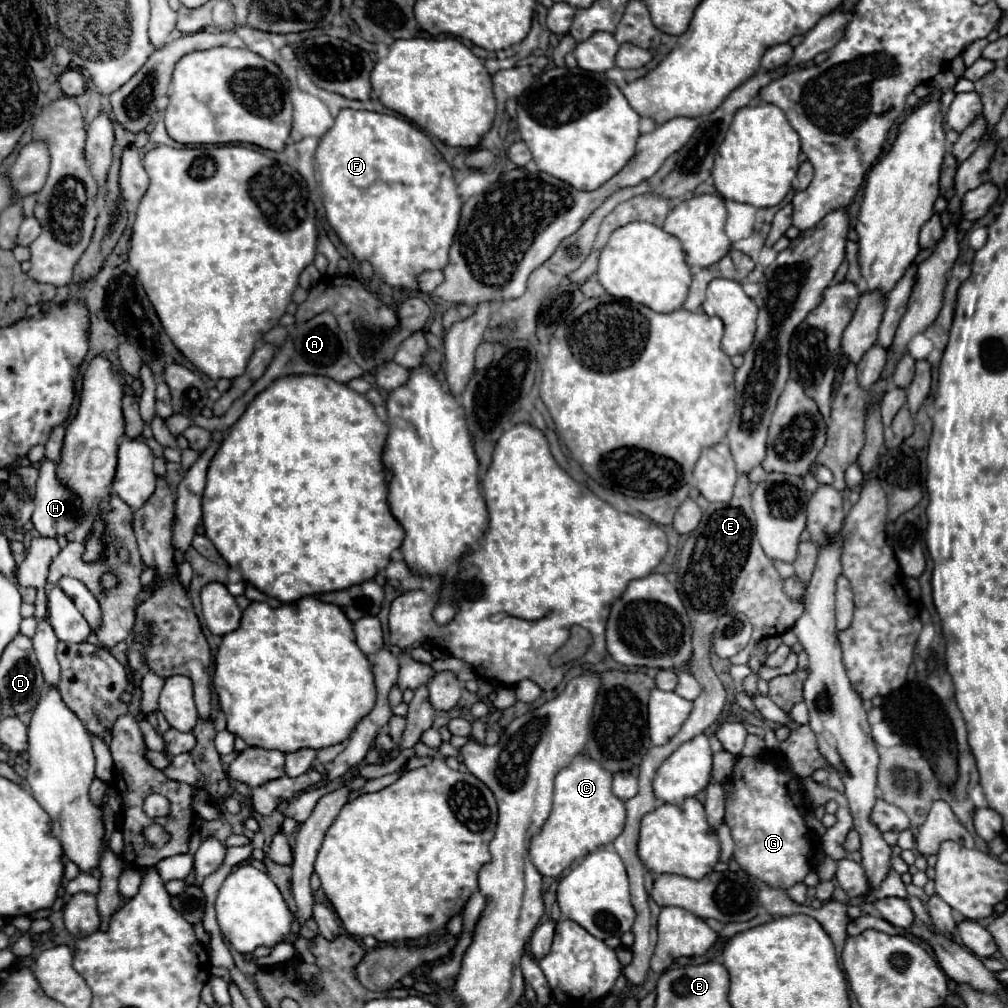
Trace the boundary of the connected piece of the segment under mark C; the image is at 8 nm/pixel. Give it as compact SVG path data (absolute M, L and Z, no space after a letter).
M577 754L569 766L557 772L551 814L541 826L541 830L531 838L531 846L529 846L531 860L543 876L559 878L573 860L585 856L587 852L593 852L599 846L609 846L621 834L625 824L625 802L611 792L611 778L613 778L611 772L605 770L597 760L589 758L587 754Z

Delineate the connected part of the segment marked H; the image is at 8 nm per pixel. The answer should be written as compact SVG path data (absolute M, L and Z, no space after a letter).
M43 460L39 464L37 478L37 494L35 494L35 512L33 526L41 536L65 536L73 528L77 528L77 520L81 520L79 496L71 492L67 486L59 484L55 474L55 462Z

